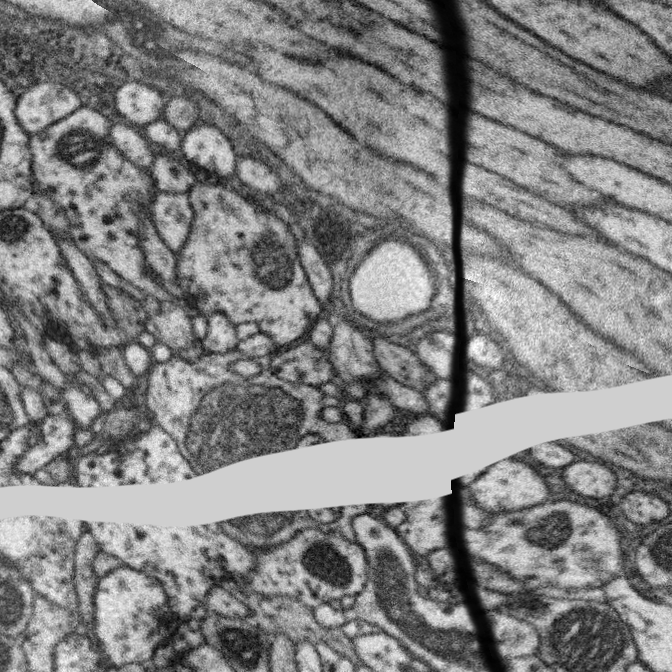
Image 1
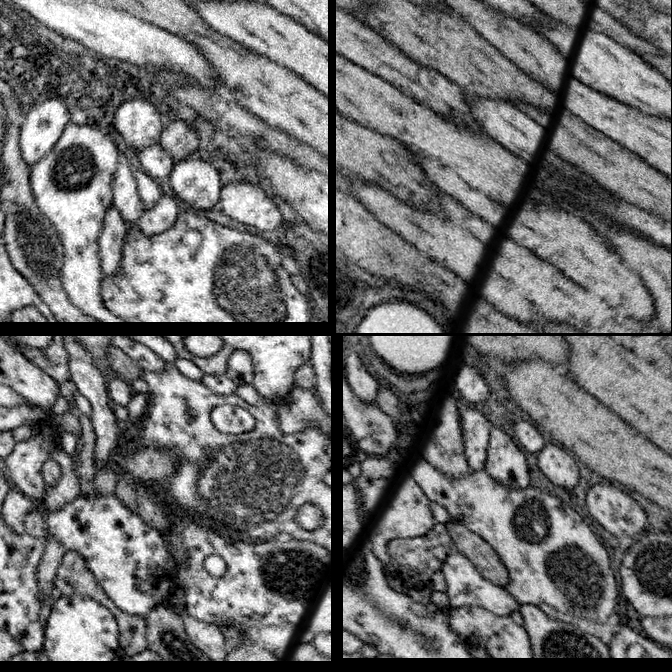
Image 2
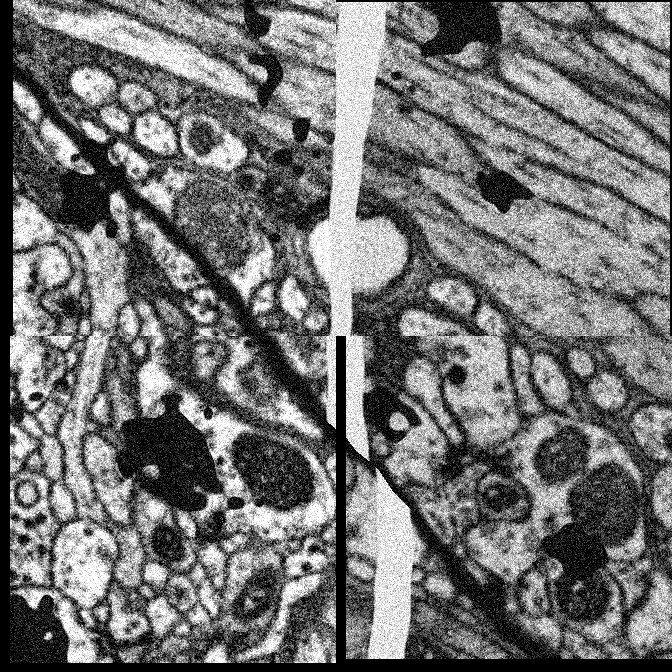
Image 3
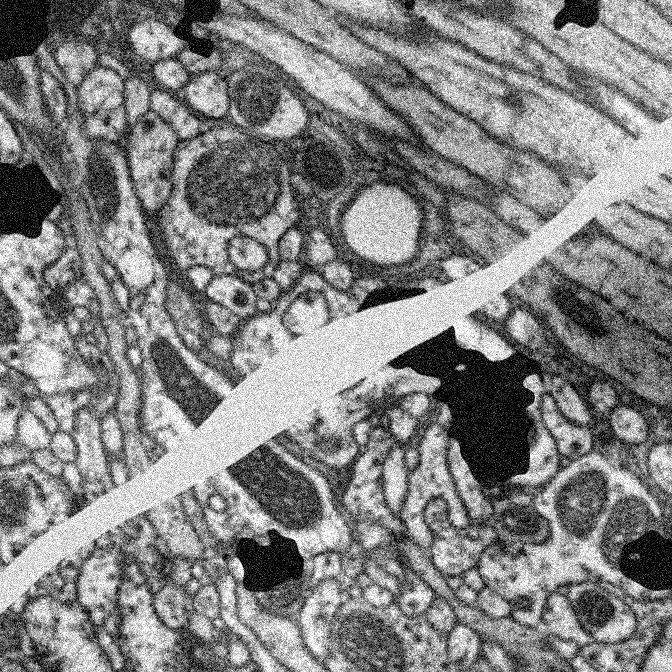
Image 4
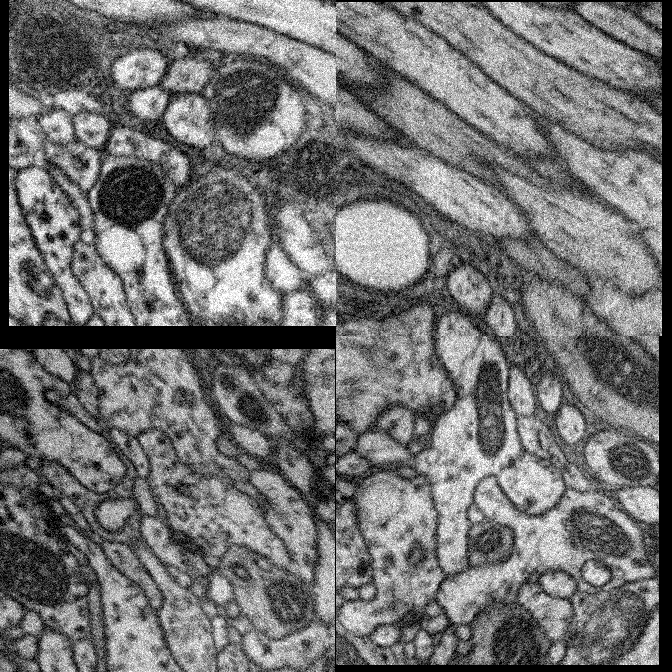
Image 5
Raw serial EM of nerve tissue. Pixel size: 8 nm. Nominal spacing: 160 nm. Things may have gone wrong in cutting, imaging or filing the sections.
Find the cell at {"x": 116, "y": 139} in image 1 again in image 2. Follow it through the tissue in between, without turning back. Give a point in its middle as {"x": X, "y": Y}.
{"x": 127, "y": 198}

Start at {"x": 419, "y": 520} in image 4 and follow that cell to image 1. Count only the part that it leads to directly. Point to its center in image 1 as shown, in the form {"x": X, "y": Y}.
{"x": 436, "y": 525}

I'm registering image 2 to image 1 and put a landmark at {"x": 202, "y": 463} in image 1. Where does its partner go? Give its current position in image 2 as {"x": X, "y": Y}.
{"x": 187, "y": 521}

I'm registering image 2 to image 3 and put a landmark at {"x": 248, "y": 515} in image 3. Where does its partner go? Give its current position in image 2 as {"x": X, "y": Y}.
{"x": 248, "y": 606}

